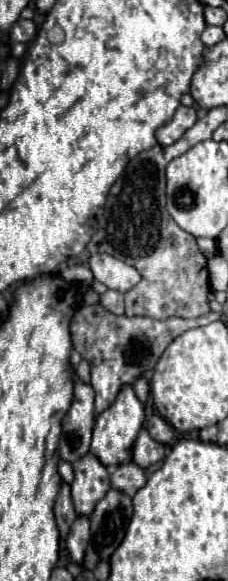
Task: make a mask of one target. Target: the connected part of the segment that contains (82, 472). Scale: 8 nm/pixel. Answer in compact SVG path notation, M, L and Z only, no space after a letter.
M88 453L72 463L74 481L72 481L72 499L76 513L90 515L94 505L106 495L110 489L110 477L106 467L98 461L96 455Z

